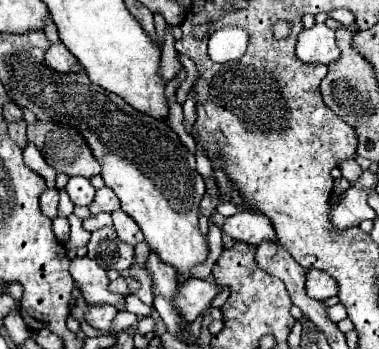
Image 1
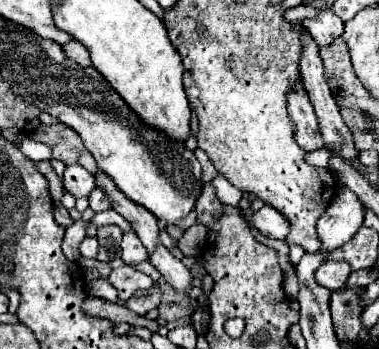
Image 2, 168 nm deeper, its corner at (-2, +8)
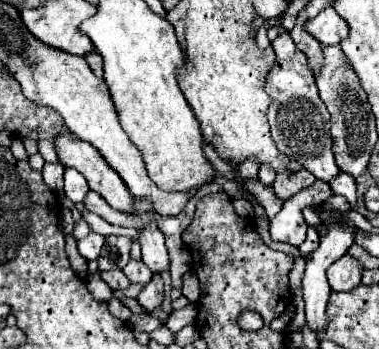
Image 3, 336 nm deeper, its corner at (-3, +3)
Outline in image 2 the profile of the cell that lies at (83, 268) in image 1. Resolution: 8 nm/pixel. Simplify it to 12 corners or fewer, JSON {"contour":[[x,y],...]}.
{"contour":[[86,236],[80,252],[86,258],[96,258],[98,240]]}

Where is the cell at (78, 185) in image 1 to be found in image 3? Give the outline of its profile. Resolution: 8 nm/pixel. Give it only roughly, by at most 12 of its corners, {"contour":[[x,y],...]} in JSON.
{"contour":[[65,169],[65,197],[81,203],[89,185],[77,169]]}

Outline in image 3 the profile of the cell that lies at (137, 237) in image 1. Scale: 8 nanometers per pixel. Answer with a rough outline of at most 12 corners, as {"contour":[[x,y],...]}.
{"contour":[[129,261],[123,273],[131,283],[147,285],[153,273],[143,261]]}

